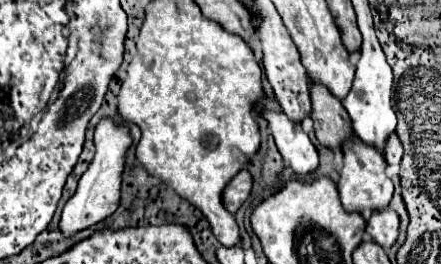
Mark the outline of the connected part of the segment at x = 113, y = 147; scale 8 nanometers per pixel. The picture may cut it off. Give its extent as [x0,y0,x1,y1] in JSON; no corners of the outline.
[61,119,131,235]

